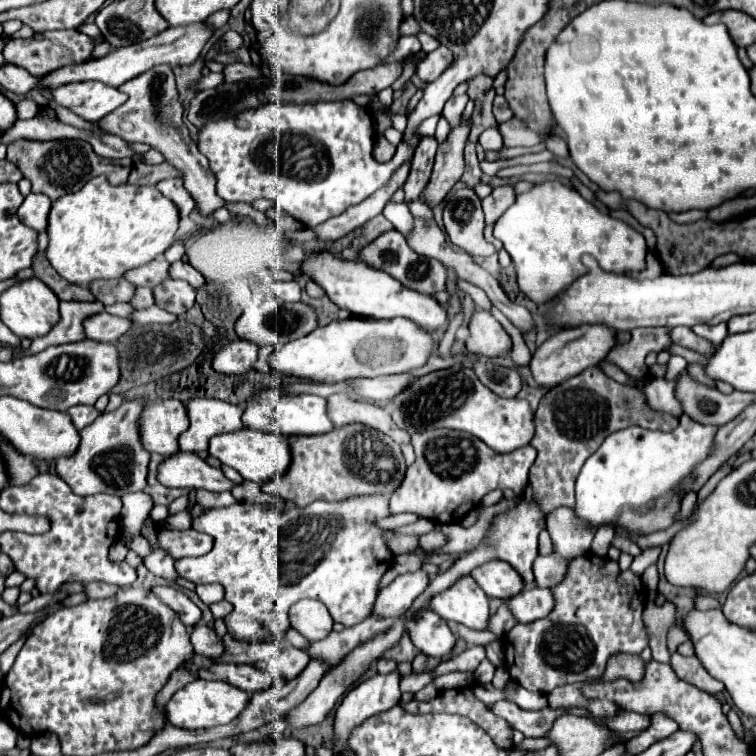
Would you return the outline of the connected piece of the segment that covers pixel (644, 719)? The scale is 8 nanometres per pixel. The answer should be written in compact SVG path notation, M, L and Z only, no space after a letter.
M622 712L614 718L610 718L608 722L610 730L618 730L618 732L626 732L626 730L646 730L650 724L650 716L644 714L636 714L636 712Z

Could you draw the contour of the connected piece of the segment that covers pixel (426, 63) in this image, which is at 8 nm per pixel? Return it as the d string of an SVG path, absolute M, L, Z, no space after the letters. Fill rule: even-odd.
M438 46L434 52L428 52L416 66L416 76L422 82L436 80L452 62L452 52L446 46Z

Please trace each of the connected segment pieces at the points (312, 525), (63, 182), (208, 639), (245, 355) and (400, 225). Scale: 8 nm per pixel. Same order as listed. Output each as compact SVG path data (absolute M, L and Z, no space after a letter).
M360 496L344 502L314 502L308 508L298 508L292 502L286 502L286 508L288 510L282 512L276 508L242 502L228 508L210 508L192 524L194 530L214 538L214 548L204 556L176 560L176 570L182 578L196 585L218 582L226 588L226 600L234 606L234 610L224 618L224 622L230 636L236 640L282 642L290 628L288 610L302 598L320 600L332 614L334 622L356 626L360 620L372 614L372 604L376 602L380 580L390 568L392 552L382 540L384 530L372 524L372 520L388 516L388 496Z
M18 140L8 146L6 160L16 164L20 172L24 174L24 178L32 182L32 192L46 194L50 200L56 200L68 192L80 190L86 180L98 174L104 174L112 184L126 184L130 168L132 168L130 158L126 160L102 158L84 140L54 140L54 142Z
M204 622L196 624L196 628L192 628L190 634L190 642L194 646L196 654L204 654L204 656L220 656L224 652L222 648L222 640L216 636L216 632L212 628L208 628Z
M234 340L222 346L212 360L212 368L222 374L242 374L252 368L258 358L258 346L246 340Z
M388 200L385 206L385 218L392 224L394 229L402 232L404 236L412 230L412 220L414 220L414 216L410 214L410 210L408 210L408 206L406 206L404 202Z

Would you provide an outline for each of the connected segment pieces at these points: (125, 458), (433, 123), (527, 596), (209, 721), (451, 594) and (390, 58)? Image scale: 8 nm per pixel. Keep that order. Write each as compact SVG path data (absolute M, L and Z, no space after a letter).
M144 398L126 400L114 412L104 412L96 422L80 430L82 440L76 454L60 458L56 462L58 476L72 488L72 492L76 492L78 496L92 496L100 492L124 496L146 486L150 452L142 446L138 432L138 420L144 412L144 406Z
M441 114L432 116L424 120L417 128L417 133L422 135L434 135L437 127L437 123Z
M536 588L520 592L518 596L510 598L506 604L518 624L528 624L546 618L554 606L554 598L548 588Z
M194 680L188 686L180 688L172 700L166 704L166 720L178 728L188 728L188 730L198 730L198 728L214 728L220 724L232 722L248 704L250 694L242 692L240 688L222 682L222 680Z
M466 576L436 596L432 600L432 610L444 620L454 620L474 630L486 630L490 624L488 602L490 598L476 584L476 580L472 580L472 576Z
M402 36L394 48L394 52L390 52L380 64L392 64L392 62L402 62L404 58L408 58L410 54L420 52L420 42L416 36Z

